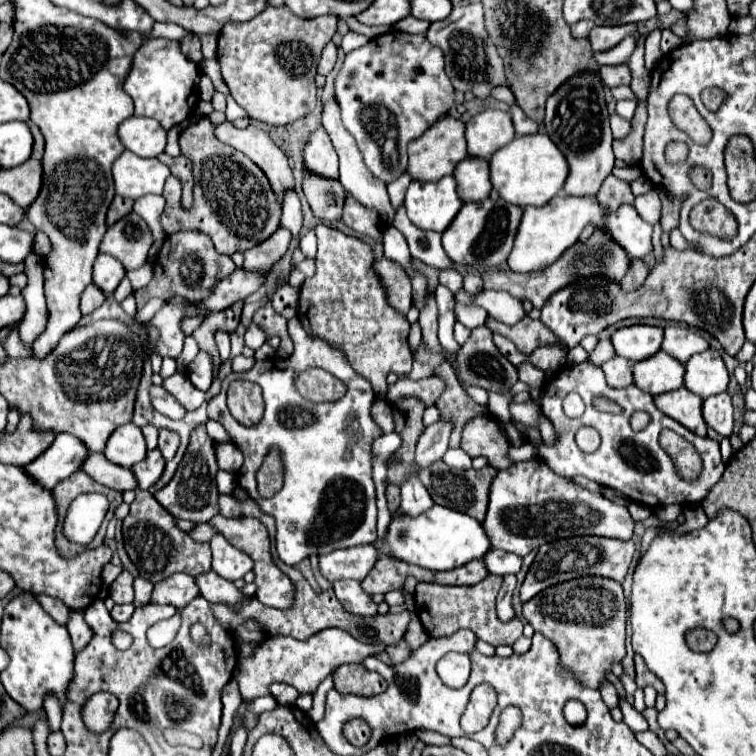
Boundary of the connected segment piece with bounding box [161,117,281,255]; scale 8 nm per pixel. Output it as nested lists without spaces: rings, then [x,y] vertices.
[[[203,117],[181,133],[181,153],[193,159],[193,175],[197,179],[195,205],[193,209],[165,209],[161,225],[165,235],[183,229],[199,229],[213,239],[213,245],[221,255],[233,255],[235,251],[243,253],[263,243],[279,229],[281,207],[275,201],[275,193],[265,173],[247,155],[221,143],[213,131],[215,127],[211,121]]]

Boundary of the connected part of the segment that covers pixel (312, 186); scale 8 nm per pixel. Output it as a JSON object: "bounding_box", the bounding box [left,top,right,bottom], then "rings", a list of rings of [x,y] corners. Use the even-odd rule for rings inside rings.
{"bounding_box":[303,165,347,221],"rings":[[[303,165],[303,191],[313,213],[321,221],[341,219],[347,191],[339,183],[339,179],[331,181],[331,179],[319,177],[315,173],[309,173],[309,169]]]}

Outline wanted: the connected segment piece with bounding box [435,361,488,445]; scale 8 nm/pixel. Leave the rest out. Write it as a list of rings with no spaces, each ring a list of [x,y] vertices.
[[[443,361],[441,365],[435,367],[435,375],[445,381],[445,389],[439,395],[439,411],[441,417],[455,417],[455,429],[451,435],[451,445],[461,441],[461,431],[465,425],[481,413],[488,413],[486,405],[479,405],[461,389],[457,375],[451,371],[451,365]]]

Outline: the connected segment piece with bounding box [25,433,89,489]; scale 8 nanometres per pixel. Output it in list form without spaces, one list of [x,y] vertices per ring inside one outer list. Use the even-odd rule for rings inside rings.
[[[59,433],[53,445],[41,453],[35,461],[31,461],[25,469],[37,479],[43,487],[53,489],[59,481],[67,479],[67,475],[81,469],[83,459],[89,457],[87,447],[71,433]]]

